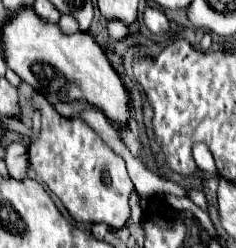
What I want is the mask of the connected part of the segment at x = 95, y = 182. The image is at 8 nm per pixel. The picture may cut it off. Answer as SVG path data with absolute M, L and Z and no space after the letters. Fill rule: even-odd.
M36 91L32 93L32 111L40 111L40 119L42 119L42 129L38 139L30 145L30 163L32 169L36 171L36 175L42 179L42 183L64 203L64 207L68 209L68 213L76 219L76 221L84 221L84 223L106 223L112 229L122 229L130 217L130 207L128 207L128 199L130 193L134 189L128 173L126 173L126 165L124 159L120 155L116 155L110 147L104 145L104 141L98 137L98 133L80 117L76 119L68 119L64 115L60 115L46 99L42 99L42 95L38 95ZM108 173L110 175L110 185L104 185L102 175Z

